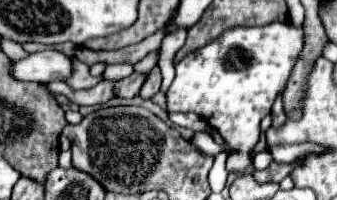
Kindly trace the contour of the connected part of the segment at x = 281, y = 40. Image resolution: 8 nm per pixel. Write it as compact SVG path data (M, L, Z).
M274 21L262 27L234 27L176 65L176 77L166 93L168 113L196 113L230 145L228 173L246 173L260 139L260 121L270 115L276 97L286 89L298 55L304 49L304 27Z

